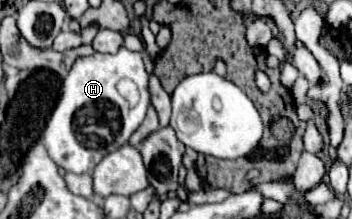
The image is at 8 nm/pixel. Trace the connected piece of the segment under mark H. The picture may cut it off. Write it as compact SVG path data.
M121 46L117 54L95 52L87 58L77 58L71 72L65 76L61 84L59 102L53 108L43 128L43 142L49 152L49 158L57 166L65 168L67 172L77 172L77 174L91 172L109 152L129 142L131 134L141 126L149 104L151 104L149 72L145 70L143 58L139 52L131 52L125 46Z

